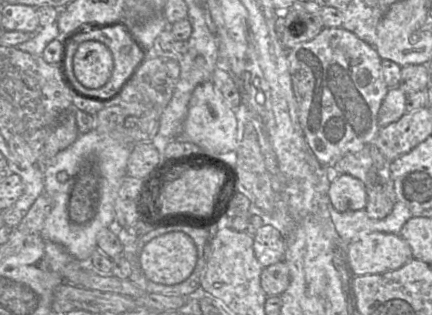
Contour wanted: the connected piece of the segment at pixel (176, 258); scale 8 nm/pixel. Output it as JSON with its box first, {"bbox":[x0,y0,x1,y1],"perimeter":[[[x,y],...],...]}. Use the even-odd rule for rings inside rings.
{"bbox":[139,232,198,285],"perimeter":[[[168,232],[147,242],[139,251],[143,274],[155,283],[174,285],[184,282],[194,272],[198,250],[184,232]]]}

